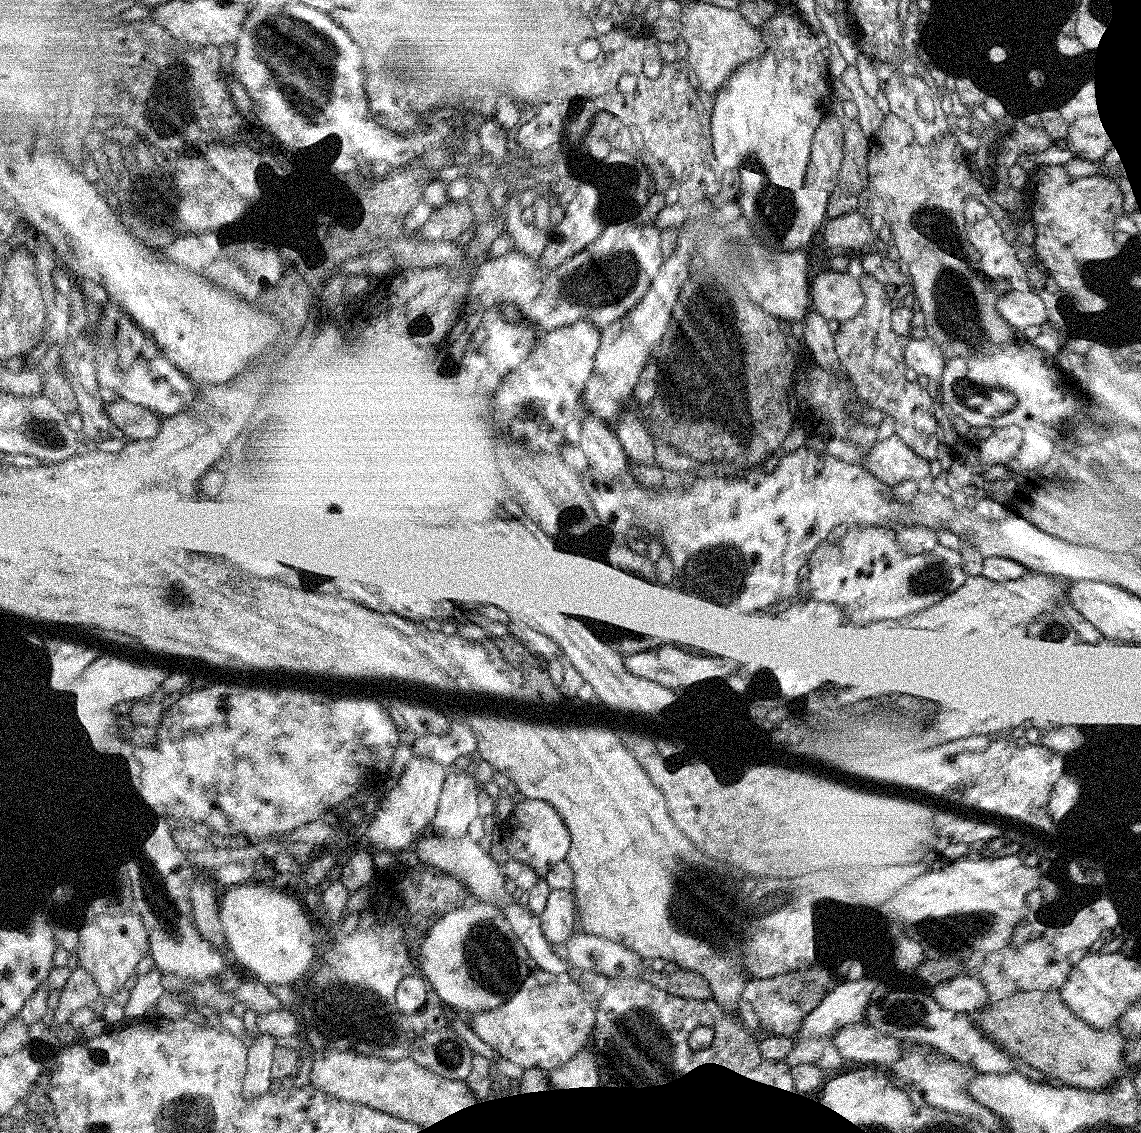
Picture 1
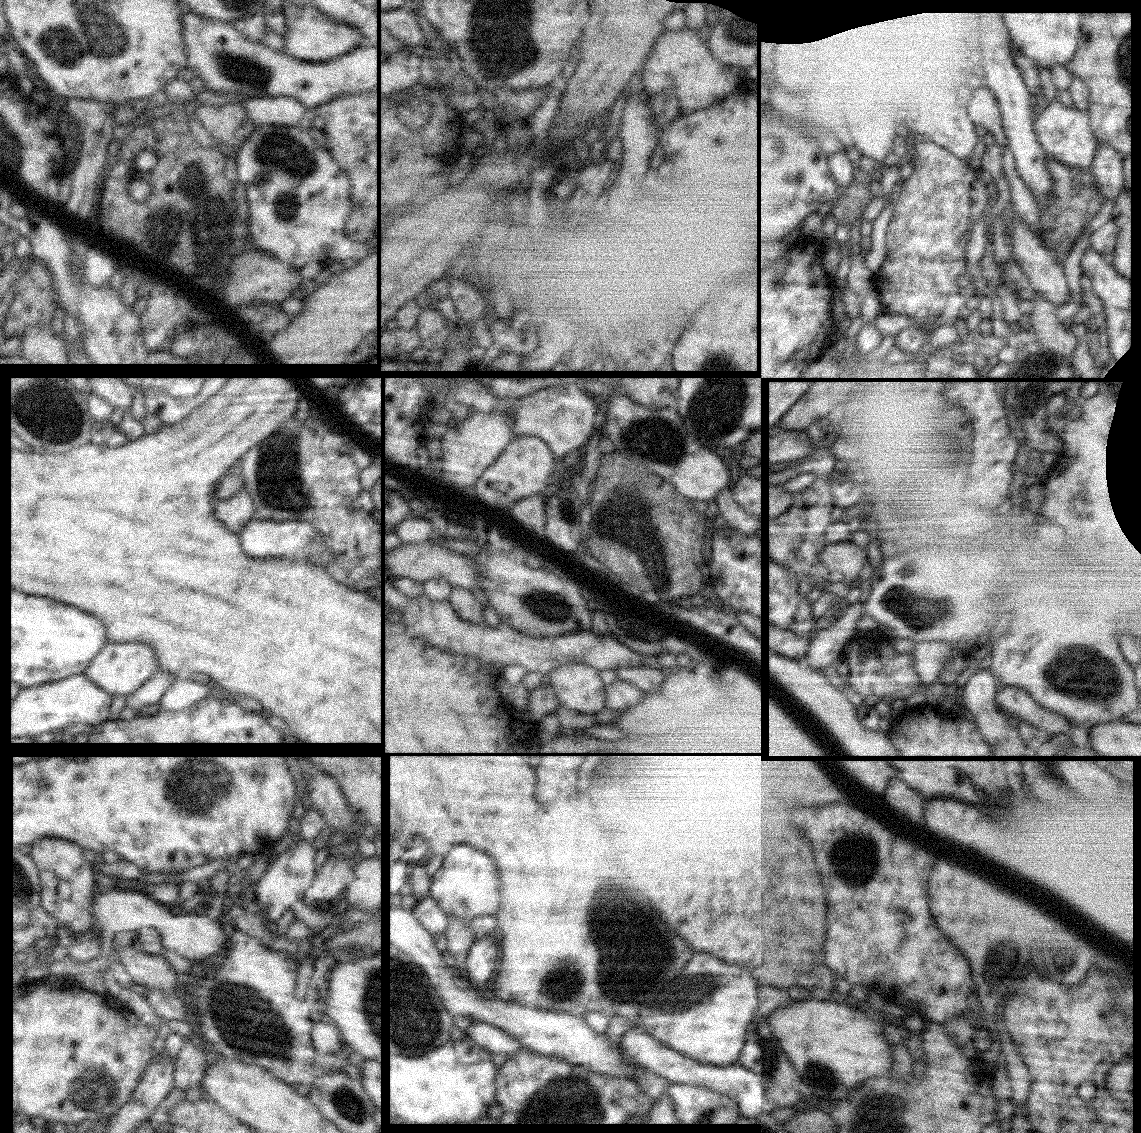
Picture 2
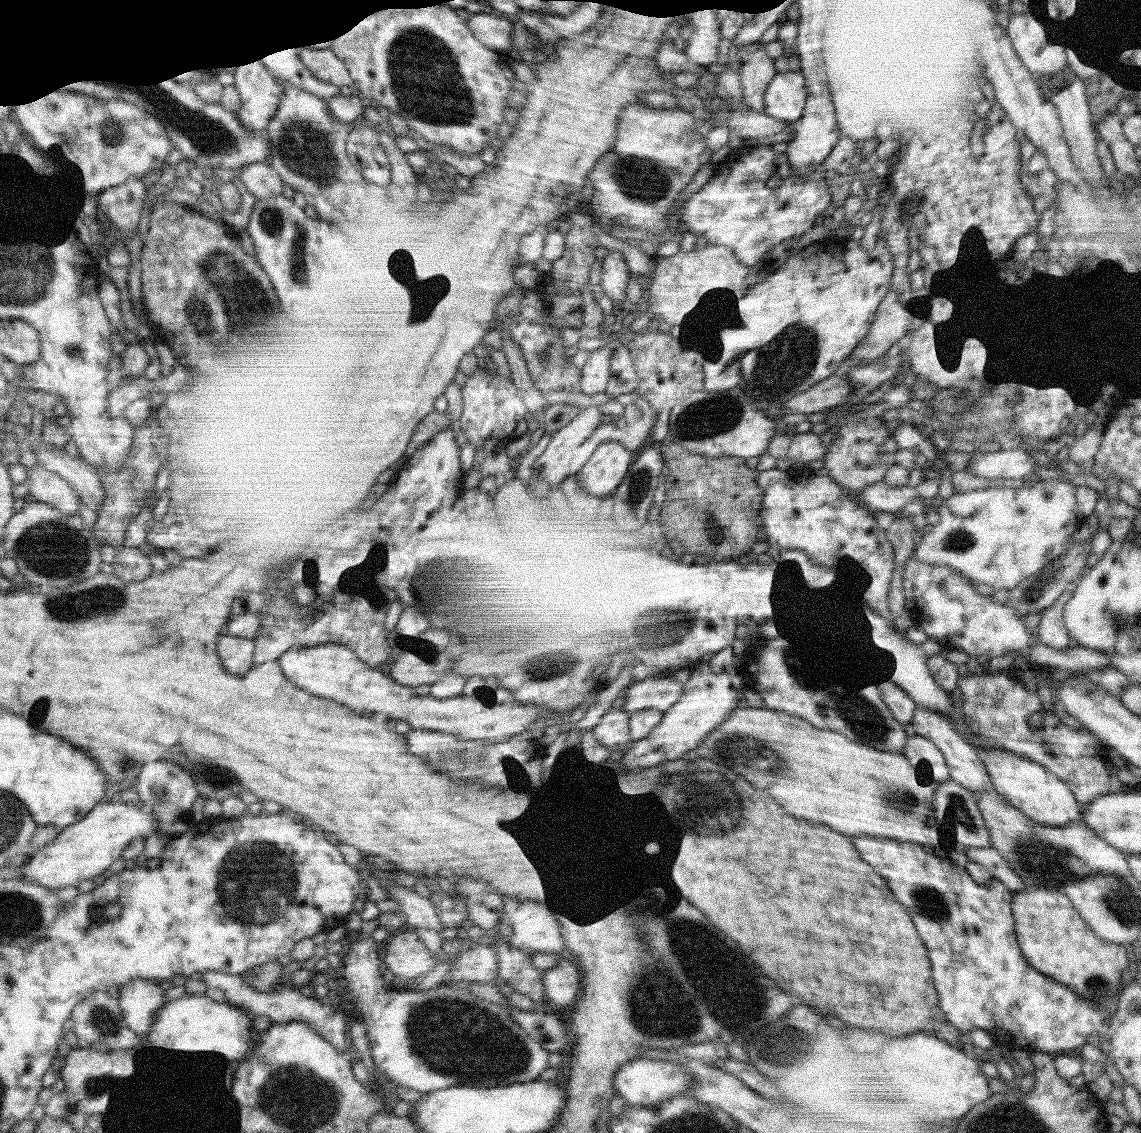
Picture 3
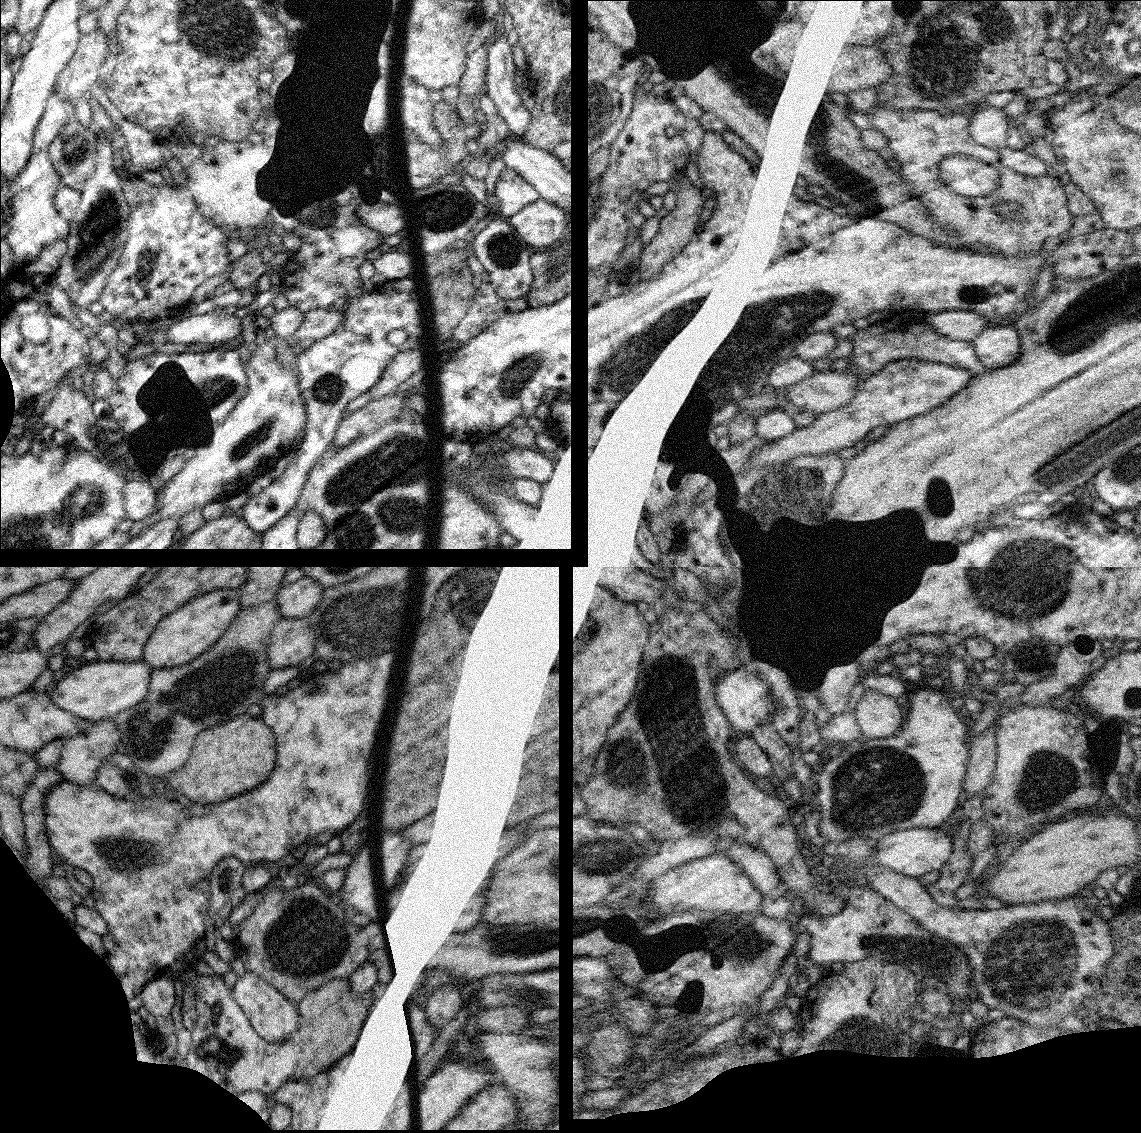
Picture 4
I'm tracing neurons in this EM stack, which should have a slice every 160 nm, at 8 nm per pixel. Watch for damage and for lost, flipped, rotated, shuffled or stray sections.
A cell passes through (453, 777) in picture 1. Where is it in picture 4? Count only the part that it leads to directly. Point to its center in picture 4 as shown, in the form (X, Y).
(878, 716)

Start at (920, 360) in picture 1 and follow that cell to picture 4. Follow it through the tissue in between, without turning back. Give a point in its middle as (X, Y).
(320, 323)

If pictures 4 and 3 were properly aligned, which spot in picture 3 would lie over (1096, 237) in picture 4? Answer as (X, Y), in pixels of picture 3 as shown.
(142, 548)

